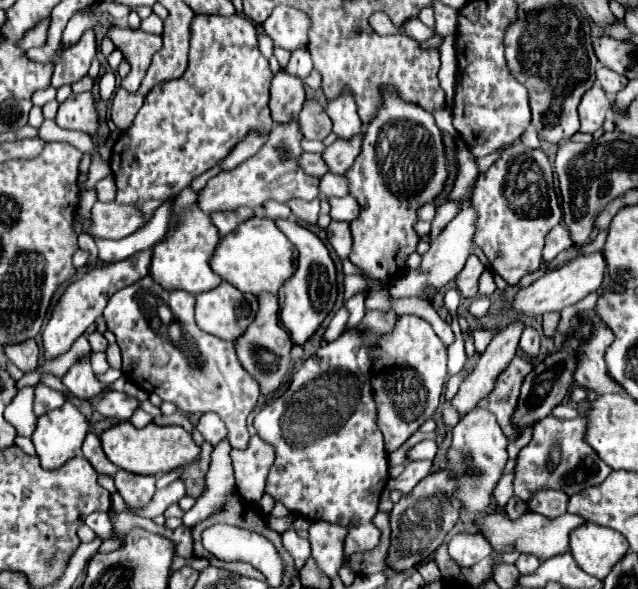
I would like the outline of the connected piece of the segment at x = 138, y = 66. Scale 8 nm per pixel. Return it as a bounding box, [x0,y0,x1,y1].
[108,26,162,92]

